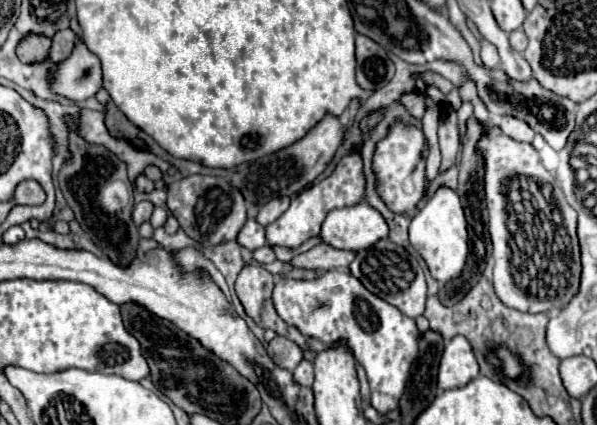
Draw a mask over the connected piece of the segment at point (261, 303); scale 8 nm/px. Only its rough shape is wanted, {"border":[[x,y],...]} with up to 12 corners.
{"border":[[243,265],[235,293],[263,329],[295,341],[313,361],[307,339],[271,303],[275,277],[261,265]]}

